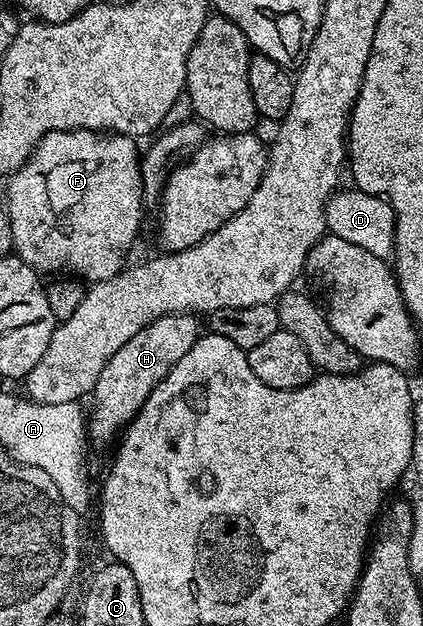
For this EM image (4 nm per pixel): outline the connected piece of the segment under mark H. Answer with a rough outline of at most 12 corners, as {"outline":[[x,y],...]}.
{"outline":[[198,316],[149,323],[101,371],[94,444],[114,442],[201,336]]}

